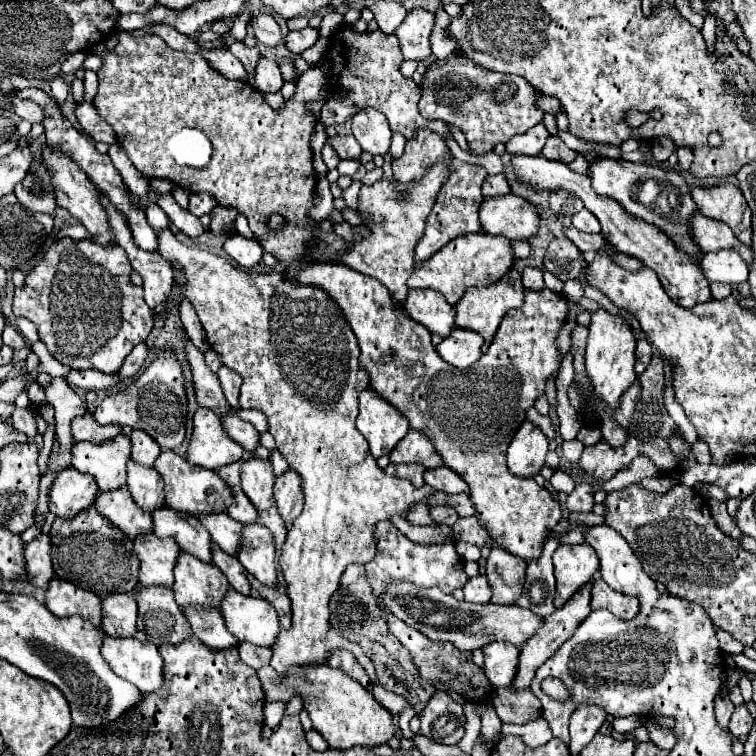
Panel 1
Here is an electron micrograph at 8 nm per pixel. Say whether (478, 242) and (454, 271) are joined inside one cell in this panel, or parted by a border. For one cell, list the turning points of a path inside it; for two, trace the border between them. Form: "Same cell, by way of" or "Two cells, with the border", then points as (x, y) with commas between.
Same cell, by way of (463, 258)

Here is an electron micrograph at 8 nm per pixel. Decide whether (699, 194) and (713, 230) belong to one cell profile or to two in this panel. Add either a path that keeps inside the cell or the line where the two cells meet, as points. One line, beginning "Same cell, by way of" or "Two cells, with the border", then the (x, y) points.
Two cells, with the border (697, 212), (702, 213), (704, 217), (723, 221), (732, 229), (734, 235), (742, 243), (752, 246)

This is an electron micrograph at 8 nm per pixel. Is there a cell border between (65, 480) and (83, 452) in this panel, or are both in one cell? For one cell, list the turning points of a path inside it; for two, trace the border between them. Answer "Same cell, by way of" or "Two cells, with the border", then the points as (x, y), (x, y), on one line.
Two cells, with the border (71, 466), (75, 467), (78, 471), (81, 471), (82, 473), (87, 473), (94, 477), (96, 483), (98, 484), (99, 490)

